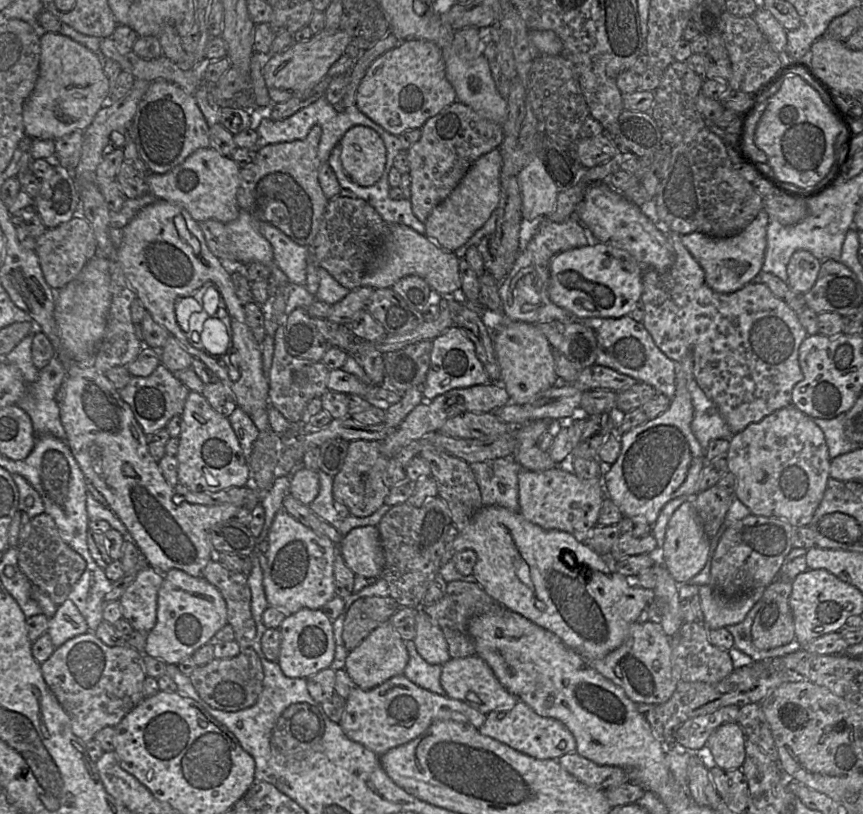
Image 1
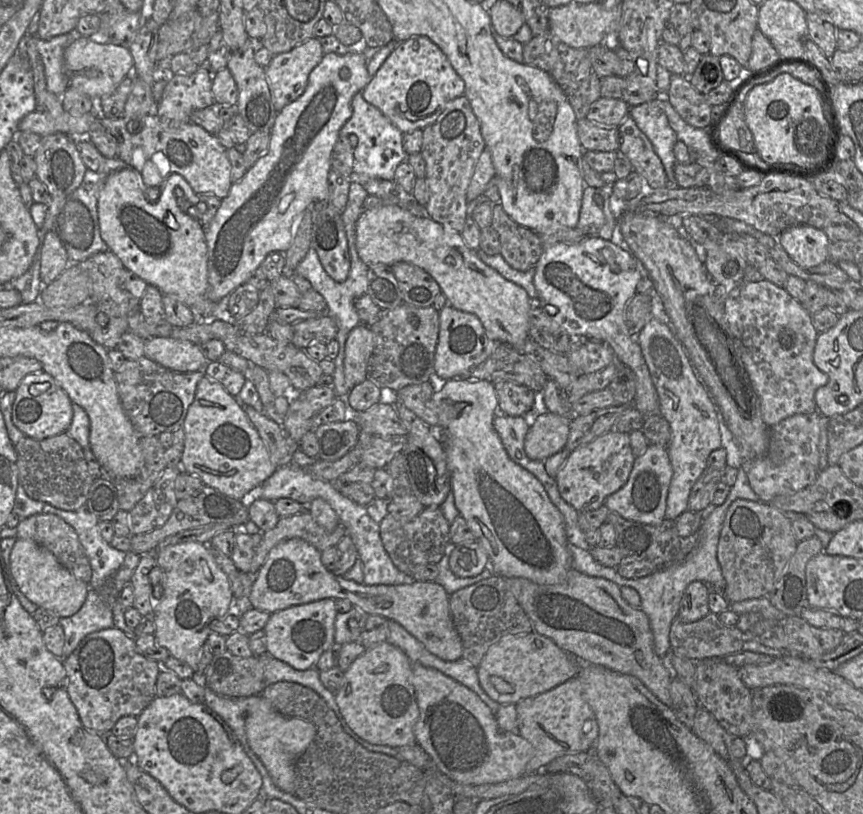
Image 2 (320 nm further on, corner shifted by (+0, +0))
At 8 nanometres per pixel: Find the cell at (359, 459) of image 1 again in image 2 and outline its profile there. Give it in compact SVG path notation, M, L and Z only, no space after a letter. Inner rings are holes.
M306 510L297 515L282 517L275 527L263 532L262 540L255 548L250 573L256 574L270 550L282 541L301 538L322 552L331 546L336 546L345 534L346 530L342 524L339 524L333 531L325 530Z

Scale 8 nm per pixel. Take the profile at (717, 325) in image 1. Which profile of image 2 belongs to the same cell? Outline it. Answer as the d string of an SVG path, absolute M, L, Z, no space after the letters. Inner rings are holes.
M763 279L734 289L725 301L724 317L728 334L738 347L738 360L744 368L751 390L758 398L764 423L772 428L792 415L817 412L815 392L826 385L829 378L813 362L818 333L812 325L811 315L802 304L792 298L784 287Z

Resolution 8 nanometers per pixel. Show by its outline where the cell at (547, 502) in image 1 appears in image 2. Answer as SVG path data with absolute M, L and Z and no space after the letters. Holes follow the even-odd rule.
M610 430L569 452L565 464L554 479L561 497L578 513L592 511L604 505L609 495L625 485L635 458L629 433Z

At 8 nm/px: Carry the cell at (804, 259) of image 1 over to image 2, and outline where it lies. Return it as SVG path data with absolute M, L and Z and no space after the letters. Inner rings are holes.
M794 225L777 238L791 260L802 268L815 267L828 260L830 241L822 229Z

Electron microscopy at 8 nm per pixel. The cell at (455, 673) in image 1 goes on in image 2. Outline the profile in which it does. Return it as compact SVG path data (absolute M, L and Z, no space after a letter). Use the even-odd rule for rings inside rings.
M531 631L506 635L493 644L477 666L477 674L481 687L492 700L500 705L516 704L524 698L542 694L575 677L582 664L550 638Z

